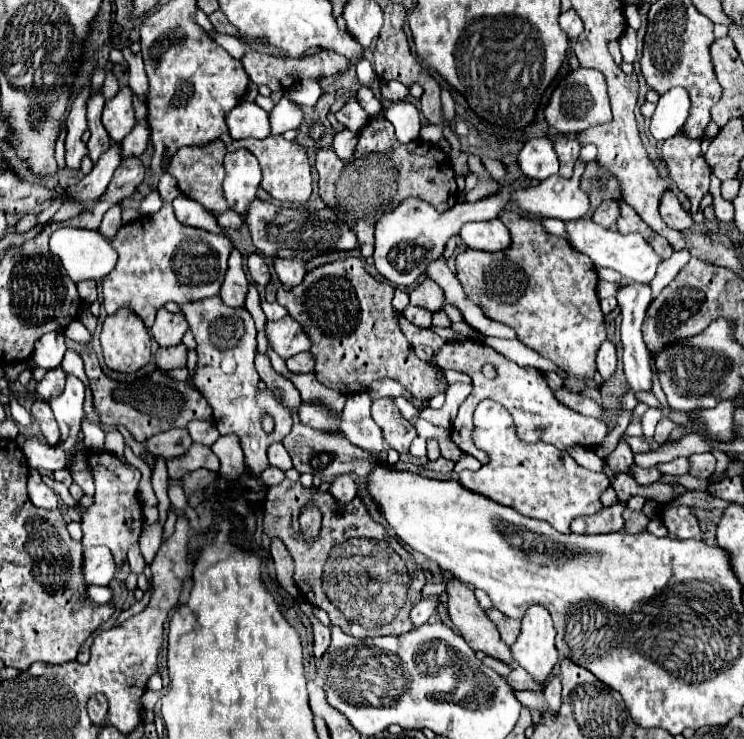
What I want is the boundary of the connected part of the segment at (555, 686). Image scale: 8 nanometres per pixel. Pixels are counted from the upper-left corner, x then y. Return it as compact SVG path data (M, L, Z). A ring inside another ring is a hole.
M554 678L550 684L546 684L546 688L542 692L532 692L532 690L518 690L514 694L518 696L518 700L522 704L526 704L530 710L538 710L538 712L550 712L556 714L560 708L560 680Z

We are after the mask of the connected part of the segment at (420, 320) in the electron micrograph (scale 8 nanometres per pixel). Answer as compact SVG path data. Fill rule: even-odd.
M408 306L402 314L406 316L408 322L412 322L412 324L418 326L418 328L430 328L430 326L432 326L432 314L430 314L428 310L424 310L424 308Z

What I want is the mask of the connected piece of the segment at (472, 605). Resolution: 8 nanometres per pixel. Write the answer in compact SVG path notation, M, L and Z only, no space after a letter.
M458 580L448 582L448 614L454 628L466 638L472 650L484 652L492 658L498 658L506 664L514 664L510 646L506 646L494 626L486 616L484 608L478 604L474 592Z

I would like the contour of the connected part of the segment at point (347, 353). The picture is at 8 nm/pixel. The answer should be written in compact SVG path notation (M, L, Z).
M348 256L316 268L294 288L280 286L276 300L312 340L310 354L314 358L314 374L324 386L338 392L354 392L368 388L374 380L394 378L416 398L432 398L444 392L442 378L414 354L404 338L392 296L394 288L390 284L374 280L360 258Z

